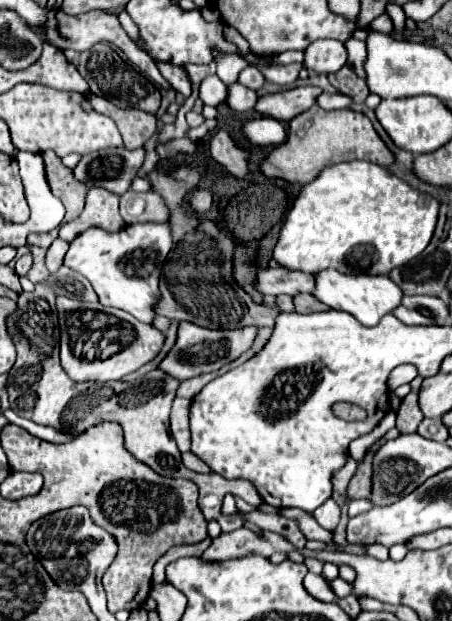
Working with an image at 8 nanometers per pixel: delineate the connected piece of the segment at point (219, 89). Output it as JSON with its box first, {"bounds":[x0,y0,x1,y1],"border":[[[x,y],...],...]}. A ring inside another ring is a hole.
{"bounds":[199,76,227,106],"border":[[[207,76],[199,86],[199,98],[207,106],[217,106],[225,102],[225,96],[227,96],[227,86],[217,76]]]}

